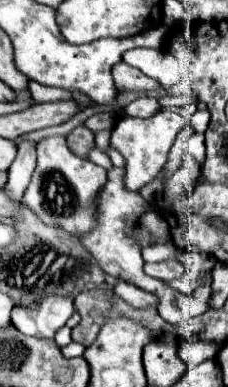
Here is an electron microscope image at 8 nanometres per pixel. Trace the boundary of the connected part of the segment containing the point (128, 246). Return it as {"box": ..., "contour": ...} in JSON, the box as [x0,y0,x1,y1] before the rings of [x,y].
{"box":[79,168,177,322],"contour":[[[109,168],[107,170],[107,182],[105,186],[99,190],[99,194],[95,196],[95,206],[97,206],[97,224],[93,230],[89,230],[87,234],[81,234],[79,240],[85,246],[85,250],[91,254],[91,258],[101,266],[103,272],[115,276],[115,278],[123,278],[129,280],[133,284],[137,284],[139,288],[145,288],[147,292],[155,292],[155,296],[159,296],[159,302],[163,302],[163,318],[169,322],[169,308],[173,306],[175,298],[177,298],[177,290],[169,288],[165,282],[145,276],[143,272],[143,258],[141,258],[141,250],[135,244],[133,236],[129,236],[129,226],[133,220],[137,220],[137,216],[141,216],[145,212],[147,202],[135,194],[125,190],[125,186],[121,184],[125,176],[125,168]]]}

